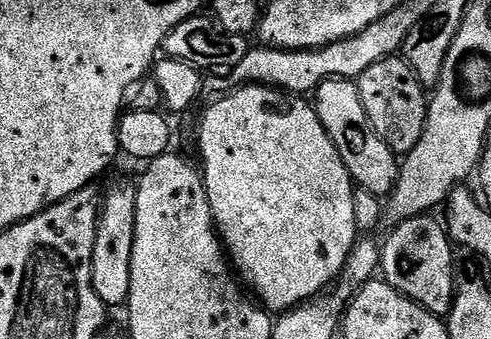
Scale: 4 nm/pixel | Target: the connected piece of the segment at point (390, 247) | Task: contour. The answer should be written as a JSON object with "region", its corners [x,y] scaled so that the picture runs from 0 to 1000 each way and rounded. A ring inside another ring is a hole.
{"region":[[[855,637],[851,643],[829,643],[811,658],[804,678],[782,711],[772,752],[772,779],[778,817],[809,861],[817,861],[827,879],[839,879],[851,903],[864,903],[878,926],[908,932],[919,923],[919,897],[927,888],[931,829],[927,808],[919,799],[919,737],[923,717],[906,676],[900,652],[884,655],[878,637]]]}

